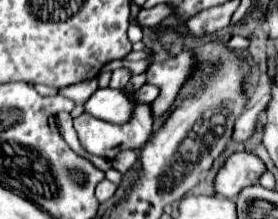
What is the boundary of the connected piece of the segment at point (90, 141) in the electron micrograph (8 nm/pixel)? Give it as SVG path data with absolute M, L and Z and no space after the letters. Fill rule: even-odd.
M137 104L133 120L127 124L109 124L89 114L81 114L73 124L87 154L113 160L121 150L137 150L149 140L153 116L149 104Z

